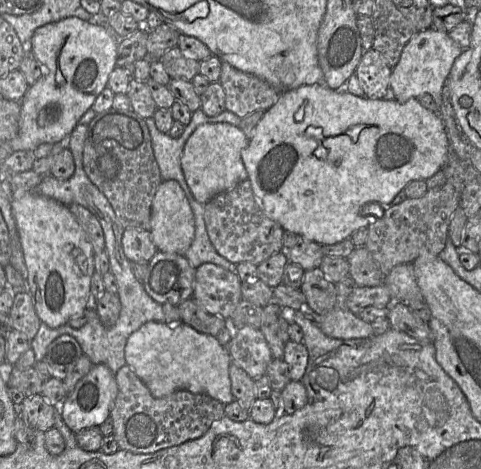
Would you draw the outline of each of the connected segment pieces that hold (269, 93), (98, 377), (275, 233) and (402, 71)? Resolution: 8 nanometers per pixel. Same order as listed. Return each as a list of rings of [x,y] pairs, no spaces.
[[[222,62],[219,83],[225,92],[226,110],[240,118],[259,110],[269,110],[281,92],[266,81]]]
[[[104,364],[93,365],[60,404],[60,416],[73,433],[98,427],[110,417],[117,392],[111,370]]]
[[[248,179],[205,204],[204,220],[216,251],[232,263],[250,262],[259,265],[283,249],[284,229],[258,207]]]
[[[434,28],[419,31],[405,45],[398,63],[392,68],[389,87],[394,93],[394,99],[400,103],[405,103],[411,98],[418,98],[423,94],[430,94],[439,107],[439,114],[443,102],[443,86],[448,79],[455,59],[462,53],[462,51],[463,49],[452,38],[450,38],[448,32],[438,31]]]

